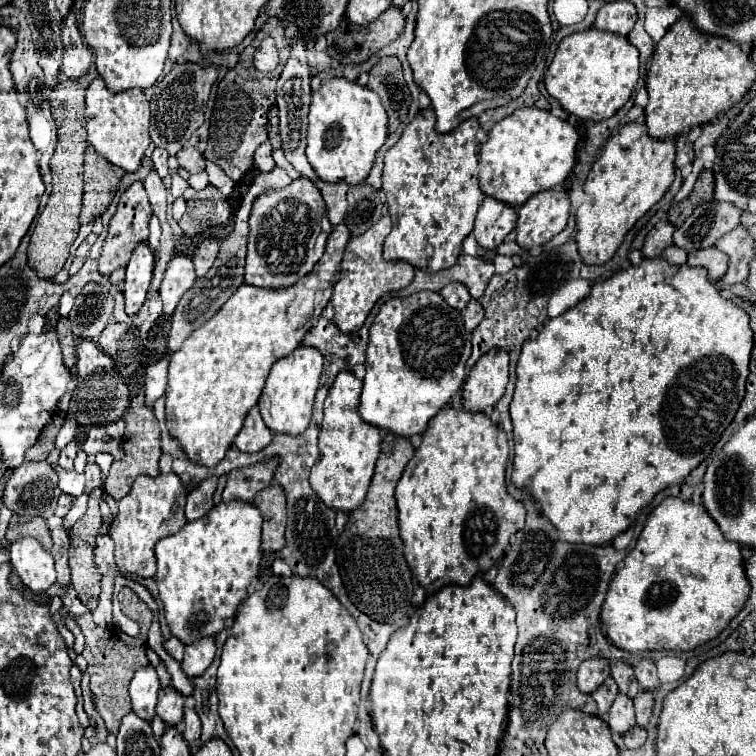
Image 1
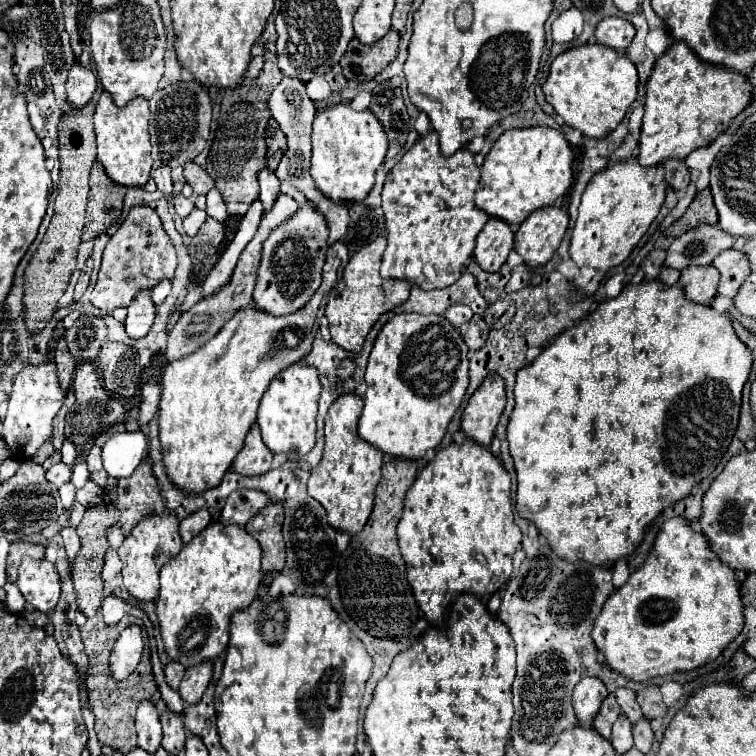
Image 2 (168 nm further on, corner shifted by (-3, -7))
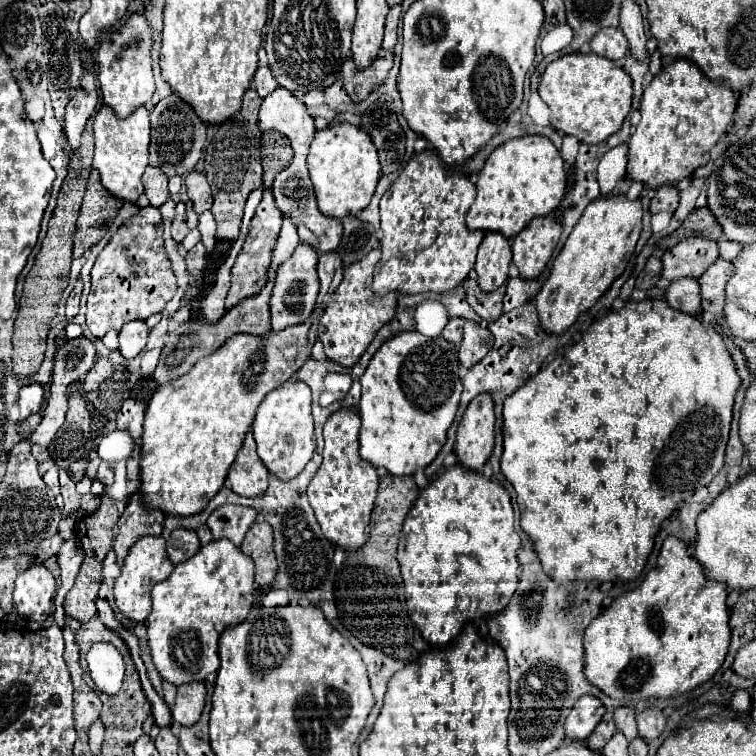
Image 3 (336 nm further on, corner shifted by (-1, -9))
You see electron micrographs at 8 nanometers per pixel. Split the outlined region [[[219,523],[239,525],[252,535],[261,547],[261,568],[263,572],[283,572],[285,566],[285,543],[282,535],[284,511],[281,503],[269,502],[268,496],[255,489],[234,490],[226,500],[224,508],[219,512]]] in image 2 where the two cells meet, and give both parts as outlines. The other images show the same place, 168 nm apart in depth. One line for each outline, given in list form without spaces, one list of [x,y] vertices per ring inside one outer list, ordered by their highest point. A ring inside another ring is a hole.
[[[255,489],[234,490],[226,500],[224,508],[219,512],[219,523],[239,525],[245,528],[255,515],[269,504],[268,496]]]
[[[269,502],[245,529],[261,547],[261,568],[263,572],[283,572],[285,566],[285,543],[282,535],[284,511],[281,503]]]

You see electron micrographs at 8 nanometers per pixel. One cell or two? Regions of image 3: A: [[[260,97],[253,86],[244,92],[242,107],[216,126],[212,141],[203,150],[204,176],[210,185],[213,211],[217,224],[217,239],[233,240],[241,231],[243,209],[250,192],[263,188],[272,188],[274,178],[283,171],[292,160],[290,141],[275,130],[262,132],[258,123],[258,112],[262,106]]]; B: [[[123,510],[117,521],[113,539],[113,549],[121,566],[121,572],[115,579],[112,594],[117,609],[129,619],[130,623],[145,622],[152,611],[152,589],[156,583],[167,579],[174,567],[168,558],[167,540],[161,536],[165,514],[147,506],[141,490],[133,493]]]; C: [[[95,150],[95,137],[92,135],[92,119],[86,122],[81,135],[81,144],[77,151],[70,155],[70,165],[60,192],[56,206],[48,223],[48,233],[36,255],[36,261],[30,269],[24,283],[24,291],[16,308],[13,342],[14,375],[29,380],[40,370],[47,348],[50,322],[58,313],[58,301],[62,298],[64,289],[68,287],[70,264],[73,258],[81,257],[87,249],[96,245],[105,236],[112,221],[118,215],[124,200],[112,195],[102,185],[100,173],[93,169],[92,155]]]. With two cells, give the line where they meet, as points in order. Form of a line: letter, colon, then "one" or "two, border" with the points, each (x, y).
A: two, border (263, 132), (259, 141), (263, 186)
B: two, border (160, 536), (152, 534), (142, 536), (127, 551), (121, 566)
C: two, border (92, 168), (87, 177), (75, 223), (72, 239), (73, 257)

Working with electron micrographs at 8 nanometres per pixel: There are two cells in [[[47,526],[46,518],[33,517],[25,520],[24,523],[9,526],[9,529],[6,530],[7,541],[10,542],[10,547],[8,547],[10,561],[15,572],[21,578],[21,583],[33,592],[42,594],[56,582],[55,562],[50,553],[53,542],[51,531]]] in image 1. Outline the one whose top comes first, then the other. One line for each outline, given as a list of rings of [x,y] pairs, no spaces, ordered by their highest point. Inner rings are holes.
[[[33,517],[25,520],[24,523],[16,523],[6,530],[7,541],[13,543],[18,538],[33,537],[45,547],[45,550],[51,551],[53,542],[51,531],[47,526],[47,519],[40,517]]]
[[[18,538],[8,549],[11,564],[24,587],[44,594],[56,582],[53,556],[35,538]]]

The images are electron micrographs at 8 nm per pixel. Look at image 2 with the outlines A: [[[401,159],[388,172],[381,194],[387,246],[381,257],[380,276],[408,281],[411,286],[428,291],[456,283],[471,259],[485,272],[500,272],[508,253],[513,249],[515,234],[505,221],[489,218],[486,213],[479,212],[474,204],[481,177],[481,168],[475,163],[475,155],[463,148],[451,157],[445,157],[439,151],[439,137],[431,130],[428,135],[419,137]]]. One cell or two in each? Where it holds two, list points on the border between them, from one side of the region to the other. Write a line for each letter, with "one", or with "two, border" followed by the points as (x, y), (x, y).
A: two, border (489, 218), (475, 239), (472, 258)

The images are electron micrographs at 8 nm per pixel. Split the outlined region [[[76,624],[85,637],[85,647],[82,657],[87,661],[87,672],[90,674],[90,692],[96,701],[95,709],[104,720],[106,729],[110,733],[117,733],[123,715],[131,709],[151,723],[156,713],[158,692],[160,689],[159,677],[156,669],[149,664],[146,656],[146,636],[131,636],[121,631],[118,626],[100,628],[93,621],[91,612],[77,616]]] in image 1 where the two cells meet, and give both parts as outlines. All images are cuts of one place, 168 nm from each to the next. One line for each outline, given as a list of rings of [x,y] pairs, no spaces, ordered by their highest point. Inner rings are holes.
[[[90,611],[77,616],[76,624],[85,637],[82,657],[87,661],[86,670],[91,676],[89,688],[93,699],[96,701],[95,709],[104,720],[106,729],[110,733],[117,733],[123,715],[132,709],[129,694],[131,679],[133,679],[138,668],[149,665],[149,660],[146,656],[146,649],[148,648],[146,636],[141,634],[137,638],[131,638],[131,636],[121,631],[118,626],[114,625],[100,628],[93,621]]]
[[[151,664],[135,671],[129,686],[131,707],[140,718],[149,723],[156,713],[159,689],[159,677]]]

